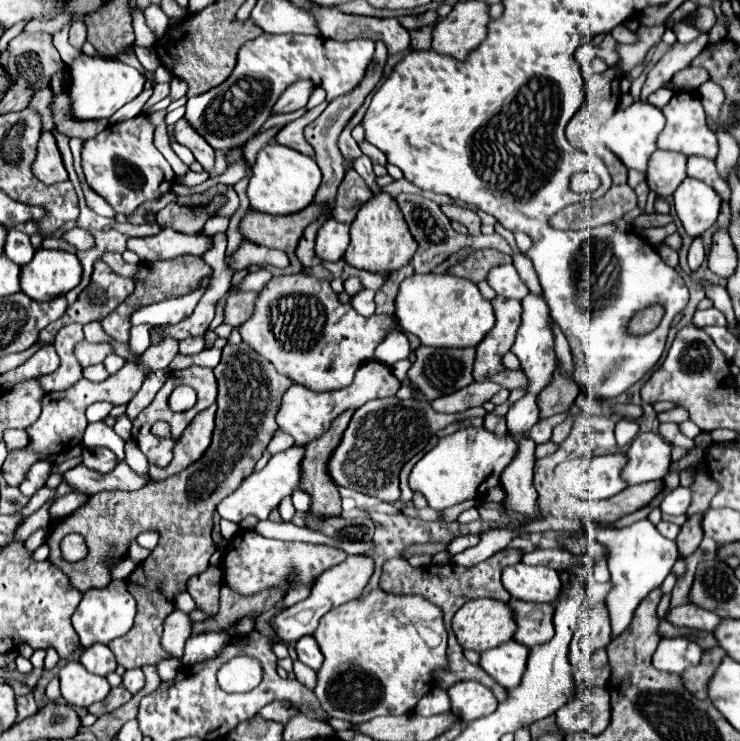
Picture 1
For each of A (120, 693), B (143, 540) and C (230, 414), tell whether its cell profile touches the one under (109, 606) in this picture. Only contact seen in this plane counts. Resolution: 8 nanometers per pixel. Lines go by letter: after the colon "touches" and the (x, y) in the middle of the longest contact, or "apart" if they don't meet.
A: apart
B: apart
C: touches (134, 614)

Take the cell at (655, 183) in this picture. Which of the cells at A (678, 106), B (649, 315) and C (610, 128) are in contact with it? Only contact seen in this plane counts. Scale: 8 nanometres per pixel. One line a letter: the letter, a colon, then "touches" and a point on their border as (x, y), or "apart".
A: touches (674, 150)
B: apart
C: touches (649, 161)

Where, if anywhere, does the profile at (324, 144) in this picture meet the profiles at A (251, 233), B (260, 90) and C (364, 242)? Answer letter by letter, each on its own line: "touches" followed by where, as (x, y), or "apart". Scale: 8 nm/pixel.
A: touches (322, 202)
B: touches (361, 79)
C: apart

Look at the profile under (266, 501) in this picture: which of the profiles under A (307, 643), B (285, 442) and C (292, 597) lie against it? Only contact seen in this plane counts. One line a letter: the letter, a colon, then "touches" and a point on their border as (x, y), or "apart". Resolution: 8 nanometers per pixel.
A: apart
B: touches (283, 450)
C: apart

